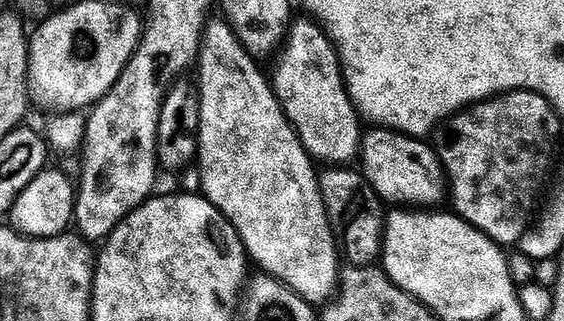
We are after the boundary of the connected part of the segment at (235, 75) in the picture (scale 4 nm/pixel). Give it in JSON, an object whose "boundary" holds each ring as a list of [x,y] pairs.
{"boundary":[[[211,17],[206,26],[202,29],[202,49],[198,51],[196,66],[199,66],[196,85],[198,87],[198,99],[202,102],[202,107],[198,110],[198,132],[196,141],[198,152],[196,155],[196,169],[202,174],[201,193],[212,203],[220,213],[223,214],[236,228],[240,240],[246,245],[246,253],[251,259],[258,261],[259,271],[265,272],[269,277],[278,279],[285,286],[289,286],[294,293],[299,294],[311,304],[322,304],[335,293],[340,281],[340,265],[338,266],[338,256],[340,258],[340,246],[336,241],[336,230],[325,210],[324,200],[321,196],[321,186],[318,183],[319,171],[316,167],[315,159],[304,148],[302,139],[294,130],[294,125],[288,120],[288,116],[282,110],[277,96],[274,94],[274,87],[271,79],[262,75],[262,70],[257,66],[255,55],[250,54],[244,48],[244,44],[236,36],[236,32],[230,23],[221,17]]]}

